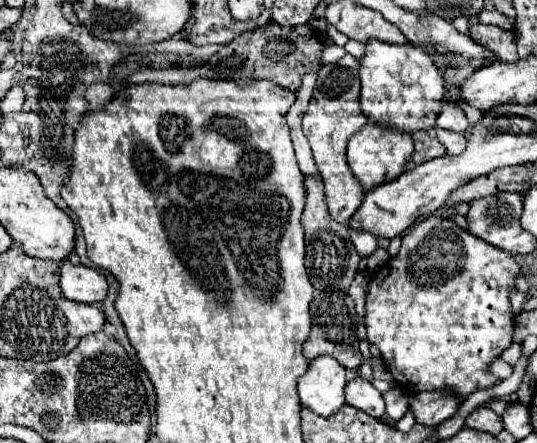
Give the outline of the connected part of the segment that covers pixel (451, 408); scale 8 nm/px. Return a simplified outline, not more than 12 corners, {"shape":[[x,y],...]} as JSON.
{"shape":[[451,392],[409,398],[417,424],[439,426],[457,412]]}

